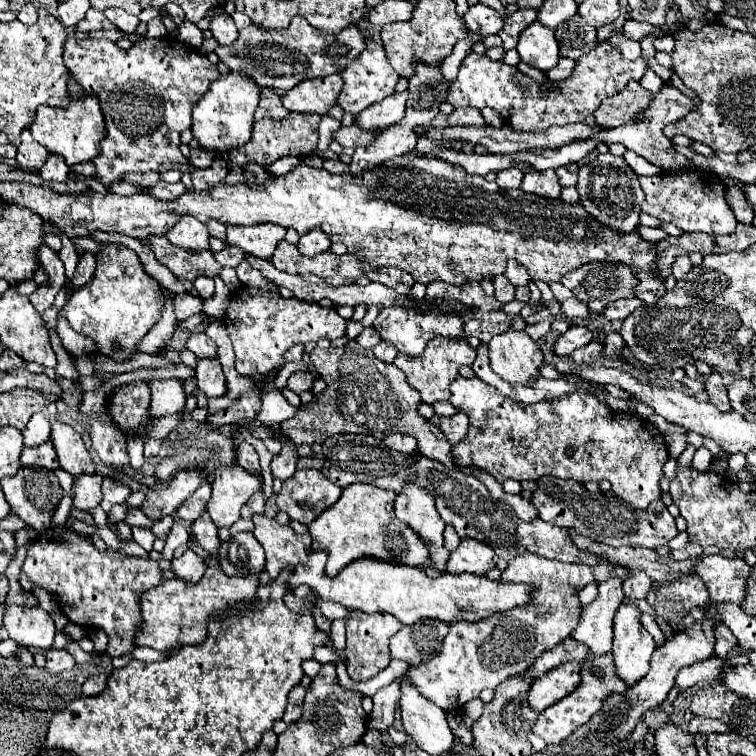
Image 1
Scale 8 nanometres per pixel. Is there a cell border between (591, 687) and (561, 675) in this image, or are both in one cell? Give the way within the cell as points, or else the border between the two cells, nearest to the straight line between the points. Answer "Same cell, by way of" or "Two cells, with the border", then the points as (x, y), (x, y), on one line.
Two cells, with the border (538, 713), (543, 712), (552, 704), (556, 704), (562, 698), (572, 694), (582, 683), (583, 669)

